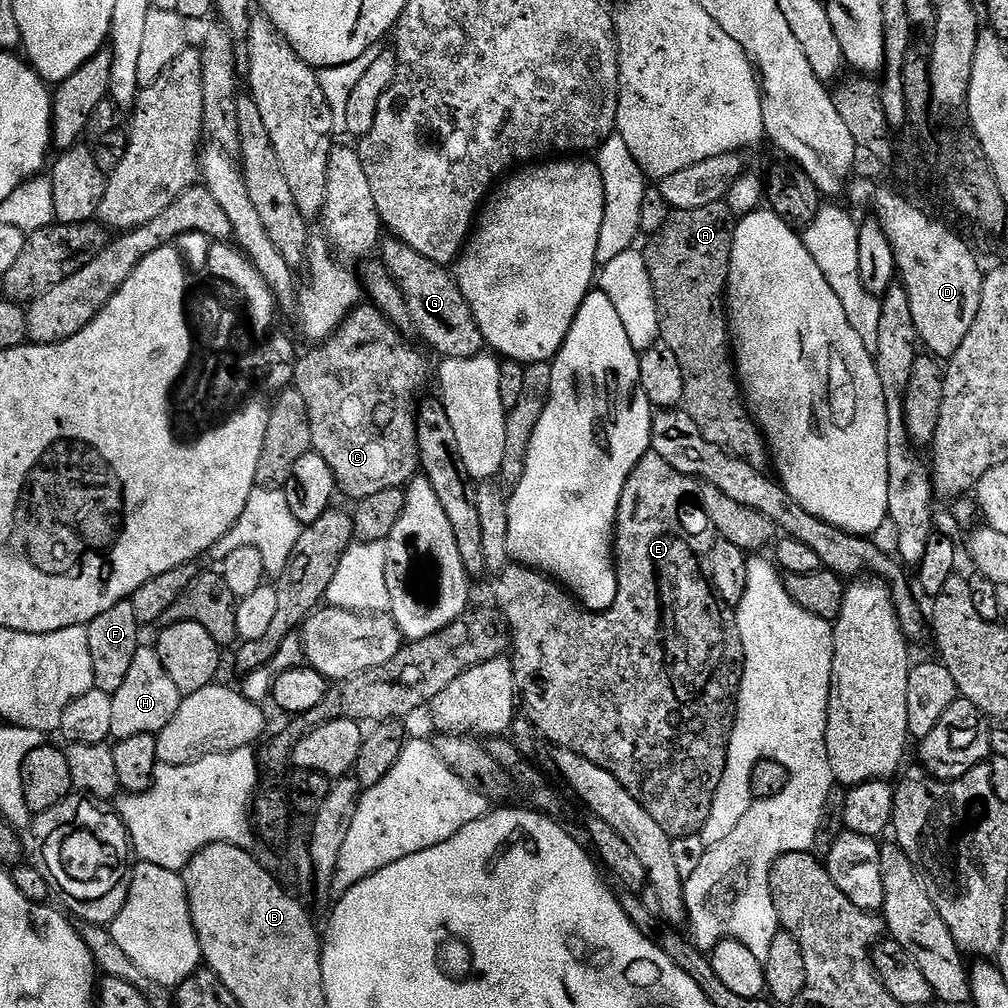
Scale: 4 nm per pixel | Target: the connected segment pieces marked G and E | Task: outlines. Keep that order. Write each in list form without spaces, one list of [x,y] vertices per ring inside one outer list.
[[[395,238],[385,239],[379,245],[378,252],[379,255],[384,255],[384,267],[402,290],[411,327],[414,326],[420,331],[421,338],[440,358],[474,358],[485,351],[482,330],[478,330],[478,322],[474,322],[474,314],[466,298],[462,298],[462,290],[456,285],[455,275],[445,265],[430,262],[430,258],[418,254],[418,250]]]
[[[649,451],[634,466],[626,486],[622,490],[622,498],[616,515],[614,529],[614,567],[618,578],[618,594],[614,598],[614,606],[604,612],[589,612],[581,606],[557,581],[534,568],[525,568],[523,564],[509,563],[495,577],[495,607],[504,613],[508,620],[508,628],[512,631],[510,659],[516,675],[516,690],[519,699],[528,709],[526,715],[531,720],[537,733],[544,736],[556,748],[568,748],[574,754],[586,757],[594,766],[602,766],[602,770],[610,770],[652,817],[666,834],[673,838],[679,836],[699,837],[702,826],[706,826],[706,818],[710,818],[710,806],[714,806],[714,794],[718,790],[718,782],[722,782],[728,757],[728,743],[732,740],[732,726],[736,723],[736,697],[740,694],[740,683],[744,677],[744,647],[740,631],[736,628],[736,614],[731,607],[720,603],[716,591],[712,589],[711,579],[706,571],[705,561],[696,553],[696,540],[707,541],[713,535],[712,525],[700,509],[698,484],[692,477],[674,470],[670,462],[658,458],[658,454]]]

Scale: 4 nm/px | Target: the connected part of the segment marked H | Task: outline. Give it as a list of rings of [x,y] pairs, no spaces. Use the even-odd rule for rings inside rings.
[[[142,646],[134,654],[134,663],[126,673],[122,687],[111,697],[111,739],[118,741],[134,738],[134,734],[161,732],[166,726],[166,722],[170,722],[170,718],[174,718],[174,714],[178,714],[182,694],[178,690],[178,686],[174,686],[170,674],[166,674],[166,666],[162,666],[162,658],[158,658],[155,647]]]

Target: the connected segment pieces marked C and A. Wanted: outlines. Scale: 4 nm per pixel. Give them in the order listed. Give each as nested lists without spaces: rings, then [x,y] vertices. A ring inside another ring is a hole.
[[[371,302],[361,303],[360,307],[351,312],[342,322],[342,326],[330,339],[323,341],[313,352],[308,352],[299,357],[294,364],[294,386],[302,399],[306,401],[306,410],[310,414],[310,434],[312,435],[312,447],[322,458],[326,458],[326,466],[336,479],[336,487],[339,495],[349,496],[352,502],[362,498],[370,498],[370,494],[379,494],[382,490],[391,488],[404,488],[413,476],[417,475],[420,467],[420,455],[418,454],[418,430],[416,429],[416,410],[418,397],[428,380],[428,360],[403,336],[401,329],[393,324],[388,317],[382,315]]]
[[[727,202],[701,206],[698,210],[675,210],[666,226],[662,226],[662,230],[658,230],[656,235],[647,241],[648,248],[645,247],[643,253],[660,315],[660,340],[666,346],[670,346],[670,350],[674,350],[674,355],[678,357],[678,363],[682,366],[683,411],[688,412],[690,418],[694,418],[700,435],[714,442],[714,446],[724,448],[732,455],[742,458],[747,464],[763,469],[764,463],[769,463],[770,453],[764,442],[764,434],[752,419],[742,395],[730,347],[726,311],[730,254],[737,219],[737,213],[732,211]]]

